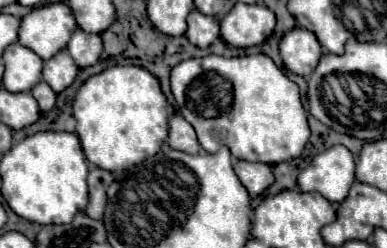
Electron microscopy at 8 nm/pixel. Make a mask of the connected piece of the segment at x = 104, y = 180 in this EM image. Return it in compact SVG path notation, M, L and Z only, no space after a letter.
M96 166L90 168L90 174L88 174L88 186L90 186L90 202L88 202L88 208L86 208L86 214L90 218L96 218L96 220L102 220L104 216L104 208L106 208L106 190L108 186L112 184L112 174L106 172L106 170L100 170Z

